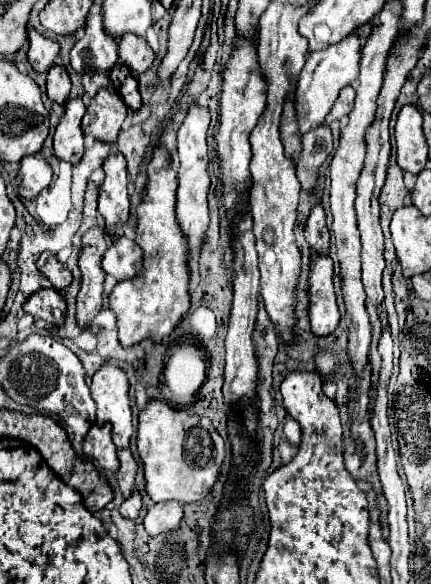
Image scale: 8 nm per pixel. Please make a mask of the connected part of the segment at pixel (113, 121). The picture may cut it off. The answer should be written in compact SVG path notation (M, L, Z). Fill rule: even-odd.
M100 89L82 119L82 131L86 135L94 135L100 141L114 143L120 133L120 125L128 115L128 107L122 95L116 89Z

